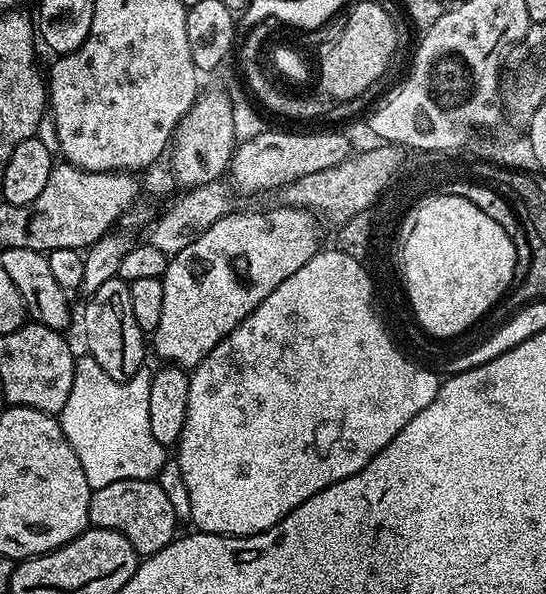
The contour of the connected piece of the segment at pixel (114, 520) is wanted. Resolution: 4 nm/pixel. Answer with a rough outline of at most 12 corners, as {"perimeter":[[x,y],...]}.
{"perimeter":[[117,480],[92,490],[88,523],[116,530],[136,554],[177,537],[158,481]]}

